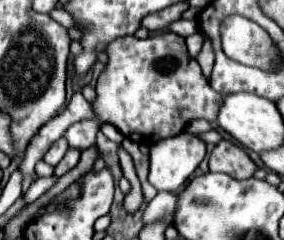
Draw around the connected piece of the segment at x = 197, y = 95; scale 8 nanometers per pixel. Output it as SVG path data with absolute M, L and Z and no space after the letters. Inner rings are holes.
M161 32L161 34L149 36L145 40L139 40L135 36L123 36L123 38L115 38L113 42L109 42L105 54L109 60L105 64L105 70L97 78L97 86L95 86L97 96L91 102L95 116L69 126L69 130L65 132L65 138L69 140L71 148L79 148L79 150L91 148L95 144L95 136L97 136L101 124L113 124L125 138L129 138L137 144L153 146L155 142L159 142L163 138L177 136L179 132L183 132L191 120L197 120L197 118L203 118L207 122L217 120L219 108L223 104L223 96L217 94L209 86L197 60L189 56L185 38L181 38L173 32Z

